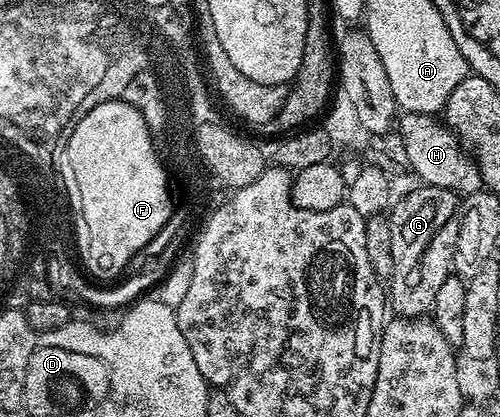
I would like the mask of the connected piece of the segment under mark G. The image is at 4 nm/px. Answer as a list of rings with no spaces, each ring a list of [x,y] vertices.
[[[417,184],[401,199],[392,203],[388,211],[391,226],[391,274],[387,279],[387,306],[399,318],[424,318],[435,304],[435,296],[443,280],[451,276],[453,257],[455,256],[455,240],[459,240],[459,195],[454,190],[444,190],[424,184]]]

